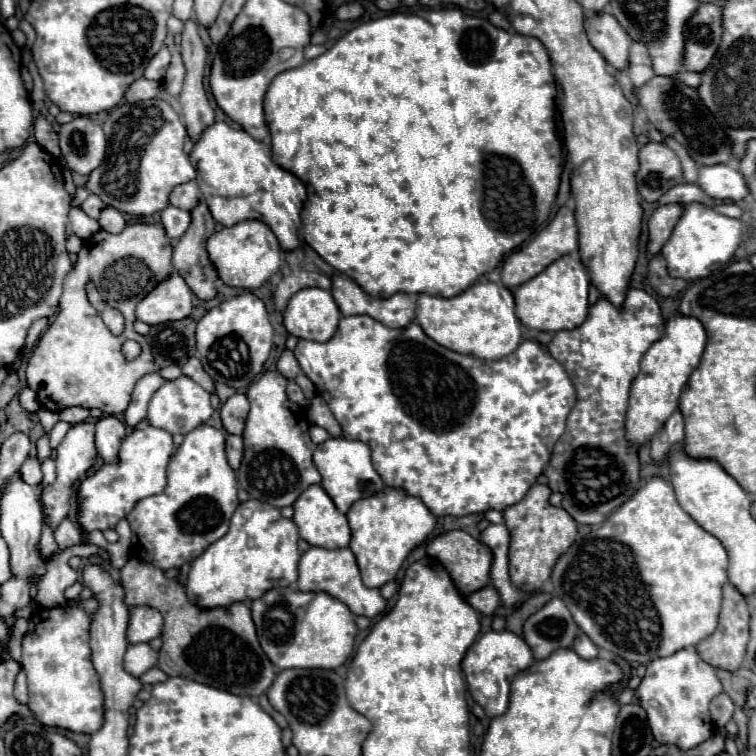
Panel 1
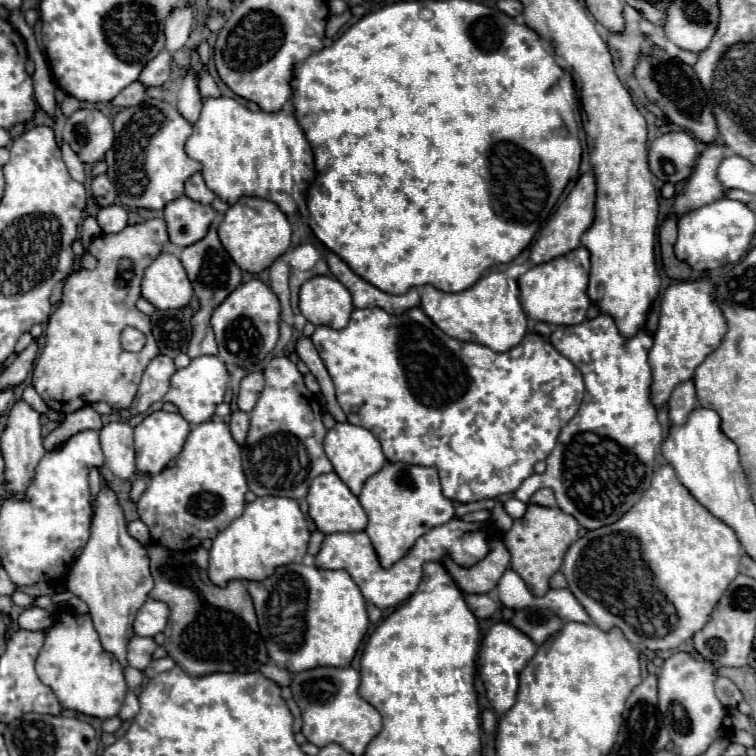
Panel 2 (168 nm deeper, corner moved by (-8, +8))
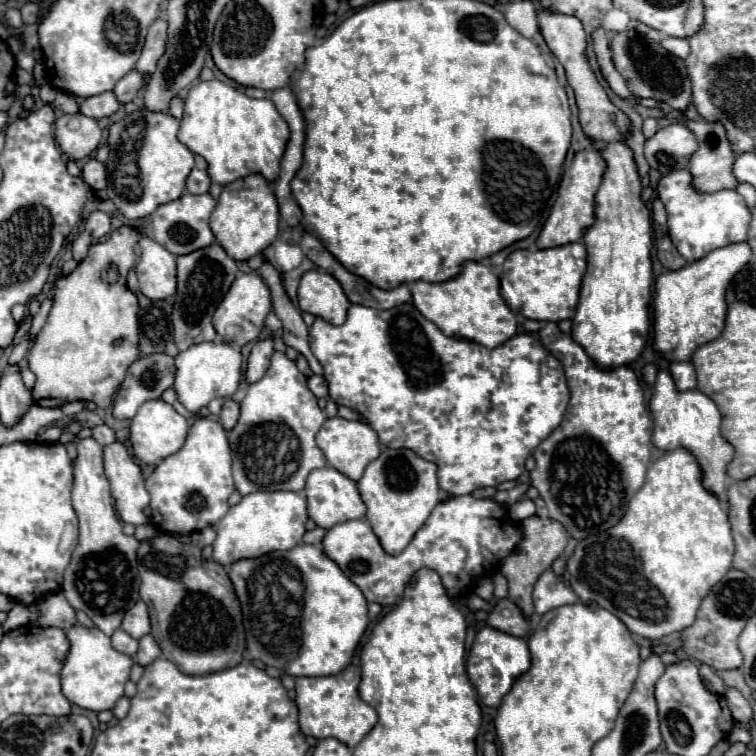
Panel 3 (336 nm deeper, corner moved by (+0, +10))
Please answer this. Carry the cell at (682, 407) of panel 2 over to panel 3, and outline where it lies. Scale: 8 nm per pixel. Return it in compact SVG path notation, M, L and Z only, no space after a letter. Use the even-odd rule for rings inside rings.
M690 361L672 363L670 373L672 373L678 389L694 389L696 387L696 371Z

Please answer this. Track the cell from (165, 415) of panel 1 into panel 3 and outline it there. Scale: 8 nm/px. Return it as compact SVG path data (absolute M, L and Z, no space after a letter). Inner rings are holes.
M204 341L200 345L192 345L190 349L178 353L176 357L176 381L174 389L178 393L178 401L192 413L200 407L206 407L216 397L230 397L242 379L242 353L240 347L228 341Z

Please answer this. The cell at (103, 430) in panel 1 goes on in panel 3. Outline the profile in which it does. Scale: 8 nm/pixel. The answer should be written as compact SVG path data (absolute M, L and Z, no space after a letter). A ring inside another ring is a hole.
M116 441L104 447L104 471L110 481L112 499L116 501L116 513L124 523L146 525L150 523L148 503L150 495L144 487L142 467L130 457L124 443Z

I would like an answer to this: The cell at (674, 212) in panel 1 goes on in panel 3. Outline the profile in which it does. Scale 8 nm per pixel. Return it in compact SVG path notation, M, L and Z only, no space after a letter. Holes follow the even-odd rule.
M688 121L686 123L688 129L692 129L692 133L696 133L698 139L698 151L692 155L692 161L688 165L688 171L694 175L694 185L696 189L700 189L702 193L710 193L716 189L736 189L738 179L732 173L732 165L736 161L736 153L732 151L732 145L726 137L726 129L720 121Z

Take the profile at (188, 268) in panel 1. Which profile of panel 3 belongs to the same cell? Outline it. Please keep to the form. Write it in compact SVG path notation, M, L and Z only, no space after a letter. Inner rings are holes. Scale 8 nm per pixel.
M210 245L208 249L200 249L190 253L188 257L178 257L178 291L174 295L174 309L172 309L172 327L174 327L174 343L180 351L204 343L216 341L218 333L212 325L212 315L218 303L228 293L232 281L238 275L236 261L218 245Z

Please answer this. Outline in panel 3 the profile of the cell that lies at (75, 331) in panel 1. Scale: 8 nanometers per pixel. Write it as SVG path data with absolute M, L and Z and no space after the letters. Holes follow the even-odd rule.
M120 227L108 239L98 241L90 247L88 257L78 263L78 267L58 279L54 289L54 307L48 315L46 325L36 335L32 349L28 353L30 369L36 375L36 385L32 389L32 397L36 403L44 407L60 407L66 401L94 401L100 407L112 405L112 393L124 381L124 373L138 359L138 301L136 295L126 285L126 275L130 267L136 263L136 245L140 239L140 231L134 227Z

